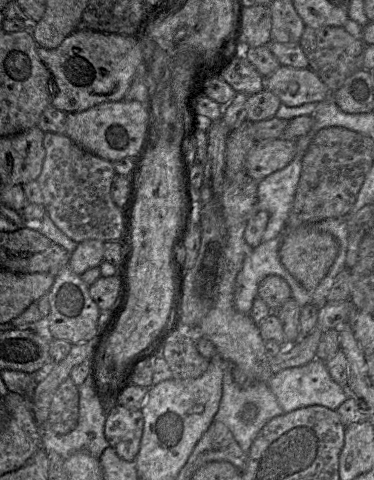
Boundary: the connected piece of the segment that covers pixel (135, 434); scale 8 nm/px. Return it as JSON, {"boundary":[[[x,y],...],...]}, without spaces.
{"boundary":[[[116,404],[107,414],[105,437],[117,455],[133,462],[140,449],[144,420],[142,410],[131,410]]]}

